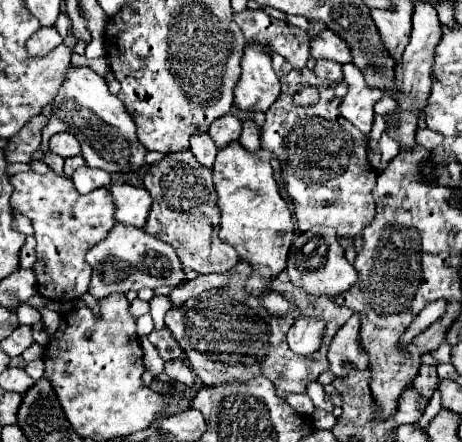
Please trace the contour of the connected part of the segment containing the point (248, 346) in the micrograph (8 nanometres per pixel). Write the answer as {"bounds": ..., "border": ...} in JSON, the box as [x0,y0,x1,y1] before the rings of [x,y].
{"bounds":[165,283,353,397],"border":[[[229,283],[221,289],[211,289],[209,293],[201,293],[201,297],[189,299],[179,307],[173,307],[165,315],[165,323],[171,329],[173,337],[187,353],[187,359],[195,371],[195,375],[205,385],[225,385],[233,381],[249,381],[251,377],[267,377],[277,387],[279,397],[287,393],[303,393],[305,385],[315,381],[323,371],[329,369],[327,365],[327,347],[333,339],[335,331],[353,315],[347,307],[337,307],[331,301],[319,301],[319,317],[327,321],[321,349],[309,357],[301,357],[293,353],[287,345],[287,331],[295,317],[307,313],[305,303],[293,301],[293,313],[285,317],[269,315],[267,309],[261,305],[261,299],[247,293],[243,287],[231,287]]]}

